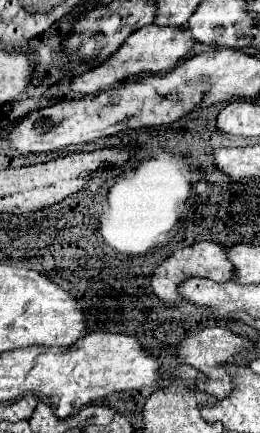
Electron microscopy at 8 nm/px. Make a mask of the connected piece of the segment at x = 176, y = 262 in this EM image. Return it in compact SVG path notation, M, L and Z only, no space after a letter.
M198 241L190 247L184 247L184 249L178 249L174 251L170 257L166 257L160 267L154 271L152 279L150 279L150 285L152 285L152 291L158 299L162 301L174 301L178 299L178 283L182 279L186 279L186 275L194 275L194 277L206 277L206 279L212 279L212 281L218 281L218 283L224 283L224 281L230 281L230 275L232 275L232 269L230 267L230 261L226 259L226 251L224 247L212 243L212 241Z

